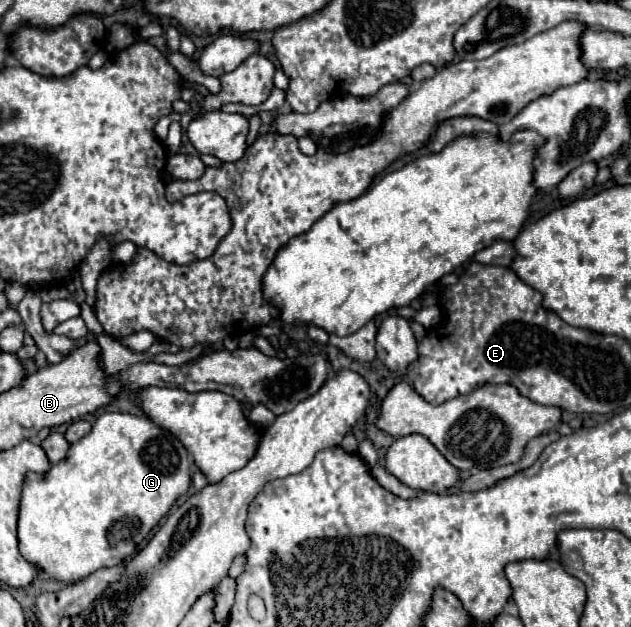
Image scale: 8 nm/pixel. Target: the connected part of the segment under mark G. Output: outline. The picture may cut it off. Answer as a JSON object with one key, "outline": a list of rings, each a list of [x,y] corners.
{"outline":[[[103,413],[83,441],[69,447],[67,457],[49,469],[45,477],[27,473],[21,511],[19,511],[19,547],[27,561],[41,565],[43,573],[75,583],[103,567],[115,567],[131,557],[145,539],[157,529],[179,497],[191,485],[191,463],[183,443],[169,431],[157,427],[147,417],[129,413]]]}

